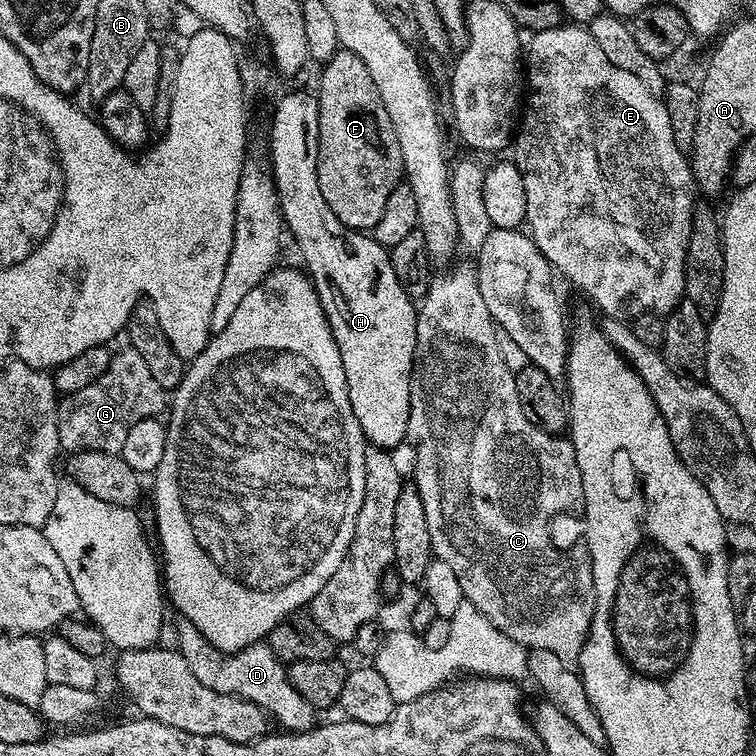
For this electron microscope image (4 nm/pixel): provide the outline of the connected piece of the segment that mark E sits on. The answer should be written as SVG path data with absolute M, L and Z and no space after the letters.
M561 26L558 28L547 28L541 32L535 33L531 37L532 41L526 44L526 99L522 104L522 115L518 120L518 131L514 136L514 143L510 148L510 156L514 163L518 166L518 170L522 174L522 186L526 186L526 221L527 231L530 233L532 241L538 246L538 250L547 258L548 263L552 265L557 273L560 272L580 291L585 292L602 311L605 317L614 320L631 321L633 316L642 314L643 312L659 312L667 314L680 305L681 300L685 299L684 295L684 267L686 266L686 248L690 242L690 226L692 225L692 206L694 203L694 181L692 178L692 166L689 157L678 150L678 146L674 146L674 134L670 130L670 114L666 114L666 106L661 97L650 94L650 90L646 90L646 86L642 86L642 82L638 82L638 78L634 78L634 74L630 74L630 70L622 70L619 66L614 66L614 62L610 62L610 58L606 58L606 54L602 54L602 50L598 47L598 42L594 42L594 38L588 33L587 27L584 26Z

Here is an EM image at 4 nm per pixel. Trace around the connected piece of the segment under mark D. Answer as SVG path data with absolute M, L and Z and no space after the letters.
M180 622L176 628L176 636L180 639L178 650L184 655L190 670L194 670L194 678L198 678L202 686L210 686L210 690L218 690L218 694L230 694L254 702L254 706L261 708L275 723L277 720L281 729L293 734L309 732L317 727L317 709L312 708L310 702L306 702L306 698L298 694L298 690L294 690L284 661L276 657L268 643L252 644L241 652L231 654L217 652L212 643L194 625L187 622Z

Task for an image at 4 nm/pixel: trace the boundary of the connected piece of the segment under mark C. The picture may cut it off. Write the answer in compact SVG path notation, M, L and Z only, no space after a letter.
M468 264L451 265L452 272L445 276L433 275L428 281L428 293L422 297L416 313L416 349L412 363L412 381L410 382L410 422L408 423L407 443L416 451L416 477L414 483L418 494L422 494L422 506L426 509L426 523L430 525L430 542L437 560L444 560L458 582L462 585L462 594L475 608L482 610L506 638L514 638L526 649L541 648L550 650L550 654L561 660L563 664L576 666L580 663L582 646L588 641L588 631L596 609L594 594L594 578L592 577L592 561L588 558L587 547L577 542L573 548L559 548L552 541L552 523L559 516L572 516L583 513L584 491L582 490L582 474L578 470L578 458L571 439L546 430L538 430L518 402L516 377L502 362L502 352L498 350L495 337L497 326L490 310L486 310L486 302L482 302L482 290L478 286L476 268Z

